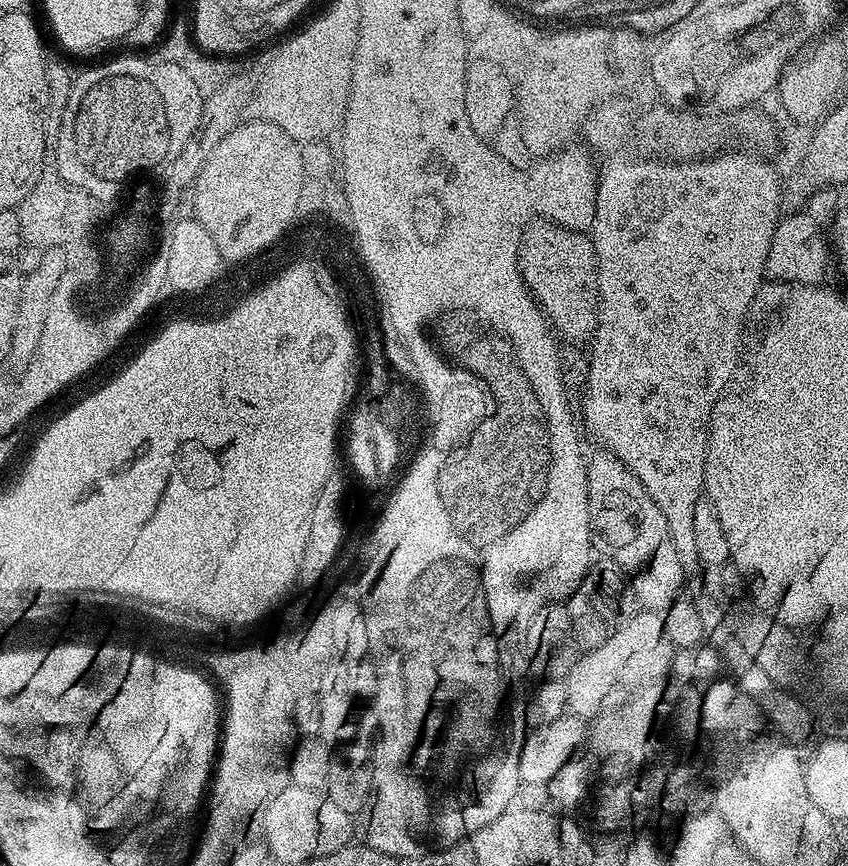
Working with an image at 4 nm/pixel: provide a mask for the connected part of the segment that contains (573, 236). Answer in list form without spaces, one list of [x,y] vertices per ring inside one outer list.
[[[556,222],[533,223],[525,231],[520,241],[520,273],[524,284],[532,294],[532,299],[540,306],[555,335],[561,341],[587,345],[598,326],[598,266],[596,265],[596,247],[592,245],[591,235],[575,232],[572,228],[563,228]]]

